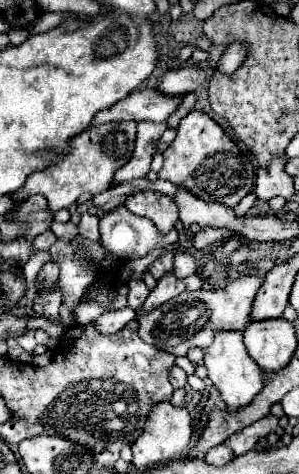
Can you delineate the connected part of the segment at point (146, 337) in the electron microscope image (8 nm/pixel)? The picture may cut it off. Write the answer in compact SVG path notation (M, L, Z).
M243 277L237 279L237 283L229 283L223 289L215 291L183 291L181 295L173 297L169 303L161 305L159 309L145 313L139 311L139 333L143 341L149 341L151 345L173 353L173 355L187 355L187 349L191 347L209 347L209 341L213 341L213 333L217 329L237 329L243 331L243 327L249 323L249 315L253 309L253 299L257 289L261 287L263 279L259 277Z

